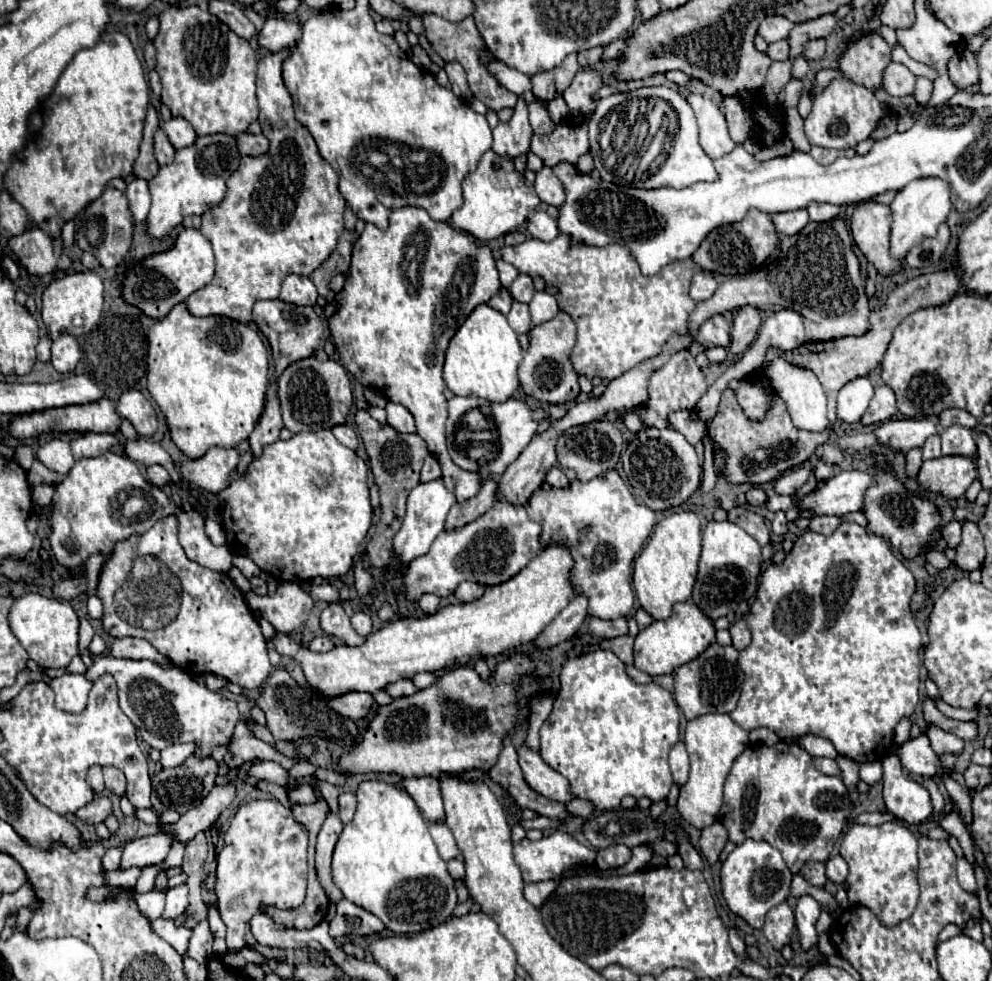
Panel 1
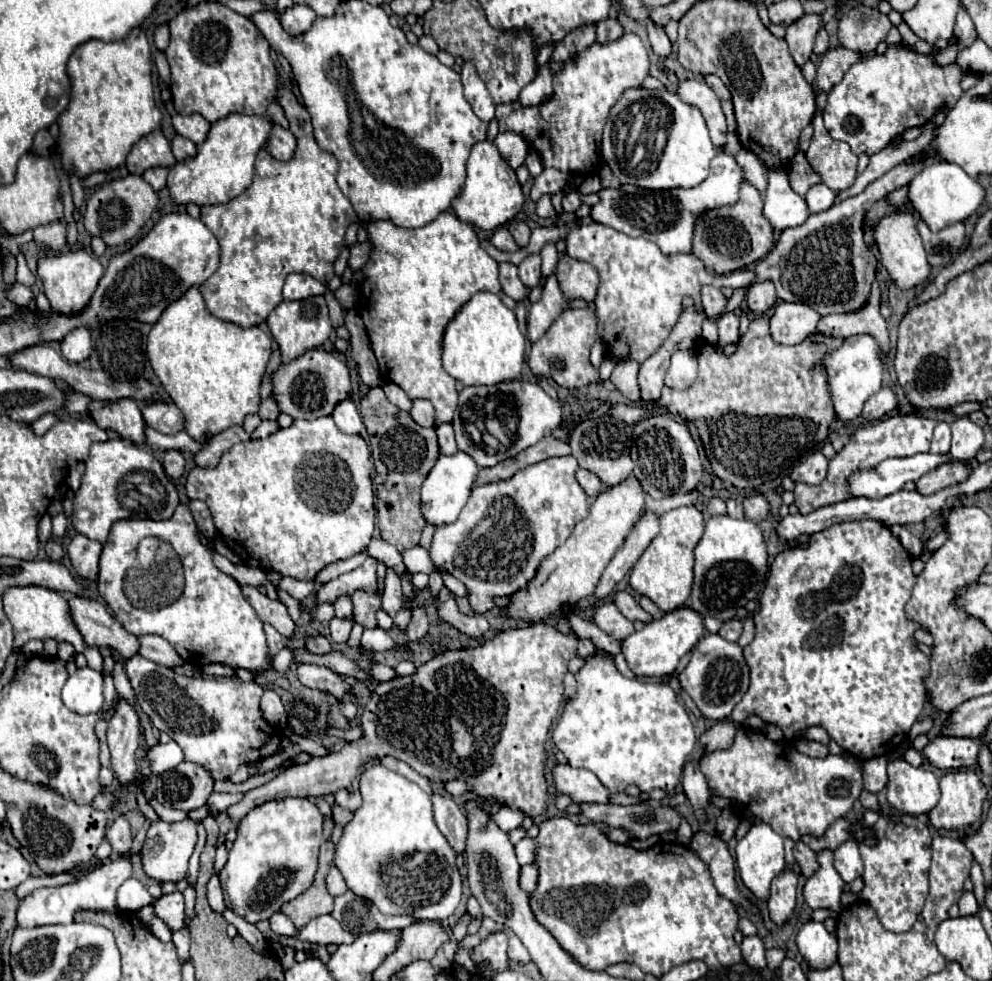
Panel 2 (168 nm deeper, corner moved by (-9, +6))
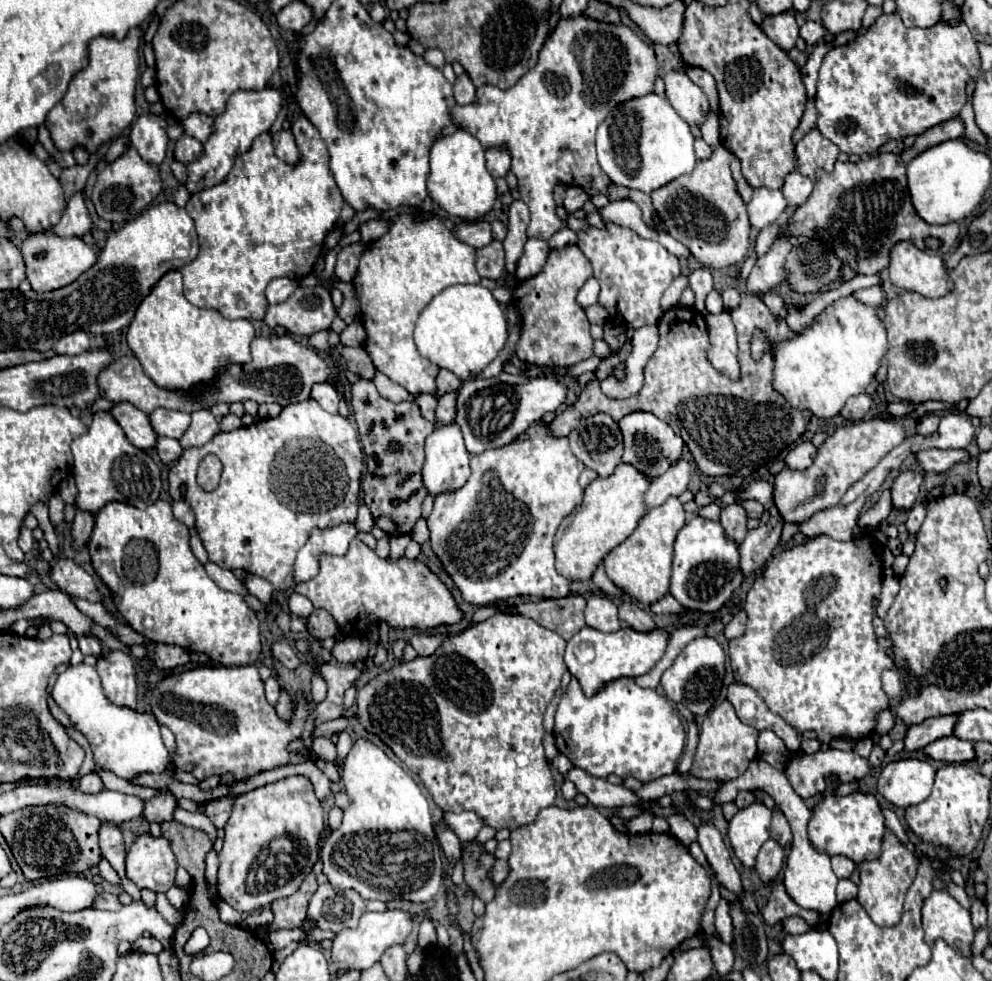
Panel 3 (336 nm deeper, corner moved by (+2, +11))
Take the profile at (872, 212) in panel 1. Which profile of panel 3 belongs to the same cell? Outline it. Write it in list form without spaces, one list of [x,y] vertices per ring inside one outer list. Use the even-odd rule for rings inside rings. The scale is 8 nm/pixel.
[[[902,240],[902,242],[896,242],[888,254],[888,272],[890,272],[890,282],[902,290],[912,290],[912,292],[918,292],[922,296],[928,296],[928,298],[938,298],[938,296],[944,296],[948,290],[950,290],[950,272],[944,268],[944,260],[940,256],[930,256],[922,250],[918,250],[912,242],[908,240]]]

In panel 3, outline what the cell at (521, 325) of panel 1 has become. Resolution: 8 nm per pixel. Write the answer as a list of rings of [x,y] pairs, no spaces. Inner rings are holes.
[[[494,240],[488,246],[476,250],[476,268],[482,278],[500,280],[504,276],[504,246]]]

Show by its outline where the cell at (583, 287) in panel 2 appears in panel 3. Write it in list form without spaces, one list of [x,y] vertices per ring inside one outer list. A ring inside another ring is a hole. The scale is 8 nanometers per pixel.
[[[564,246],[552,250],[546,266],[534,278],[520,282],[514,290],[514,306],[518,308],[524,324],[516,356],[522,364],[558,366],[566,368],[588,360],[592,356],[590,324],[584,310],[576,304],[576,294],[592,276],[592,266],[578,246]]]

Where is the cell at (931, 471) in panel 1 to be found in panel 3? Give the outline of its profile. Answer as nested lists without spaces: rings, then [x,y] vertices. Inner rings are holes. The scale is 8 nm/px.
[[[900,472],[892,484],[892,506],[896,510],[912,508],[918,498],[918,488],[924,482],[922,472]]]

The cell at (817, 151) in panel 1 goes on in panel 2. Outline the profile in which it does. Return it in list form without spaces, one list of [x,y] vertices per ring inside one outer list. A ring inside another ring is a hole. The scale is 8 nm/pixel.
[[[819,109],[813,117],[813,127],[815,135],[805,153],[813,171],[831,191],[841,191],[851,187],[857,179],[857,155],[851,151],[847,143],[835,141],[827,133]]]

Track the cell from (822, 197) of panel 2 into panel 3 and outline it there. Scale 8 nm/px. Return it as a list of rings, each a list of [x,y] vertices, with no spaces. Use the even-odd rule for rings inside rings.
[[[794,170],[792,174],[786,176],[782,192],[790,206],[802,206],[808,200],[808,196],[812,194],[812,188],[814,188],[814,182],[808,176],[802,176],[800,172]]]

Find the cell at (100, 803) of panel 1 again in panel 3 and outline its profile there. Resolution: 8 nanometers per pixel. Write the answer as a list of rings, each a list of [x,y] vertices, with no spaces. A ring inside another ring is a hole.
[[[114,650],[106,656],[98,658],[98,674],[102,680],[104,696],[112,700],[112,704],[120,704],[124,708],[136,708],[136,682],[134,682],[134,662],[126,652]]]

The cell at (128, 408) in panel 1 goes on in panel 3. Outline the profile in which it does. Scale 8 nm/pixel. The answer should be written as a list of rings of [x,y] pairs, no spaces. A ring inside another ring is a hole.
[[[156,408],[154,412],[148,414],[148,418],[154,432],[158,436],[168,436],[168,438],[180,438],[190,424],[188,412],[168,410],[168,408]]]

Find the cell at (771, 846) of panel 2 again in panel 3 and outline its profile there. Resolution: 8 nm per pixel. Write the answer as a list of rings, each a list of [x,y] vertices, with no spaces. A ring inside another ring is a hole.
[[[750,804],[730,820],[728,828],[730,844],[738,860],[748,870],[754,868],[762,844],[770,840],[770,818],[772,812],[764,804]]]

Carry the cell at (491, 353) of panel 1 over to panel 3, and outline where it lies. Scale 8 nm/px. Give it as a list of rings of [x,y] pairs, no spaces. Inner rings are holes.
[[[456,284],[442,290],[424,308],[414,330],[414,342],[420,354],[436,366],[454,372],[460,380],[480,374],[498,356],[506,340],[506,314],[482,284]]]

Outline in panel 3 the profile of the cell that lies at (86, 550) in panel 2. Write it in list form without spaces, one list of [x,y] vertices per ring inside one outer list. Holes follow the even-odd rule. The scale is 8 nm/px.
[[[76,512],[76,518],[72,522],[72,546],[76,550],[82,550],[92,534],[94,528],[94,514],[88,512]]]

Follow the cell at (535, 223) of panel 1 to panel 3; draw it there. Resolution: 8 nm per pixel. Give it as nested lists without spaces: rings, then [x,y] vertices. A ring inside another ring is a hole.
[[[530,238],[524,246],[524,256],[520,258],[518,262],[518,270],[516,270],[516,278],[520,280],[528,280],[532,276],[536,276],[546,260],[548,260],[548,254],[550,254],[550,248],[544,240],[536,240],[536,238]]]

